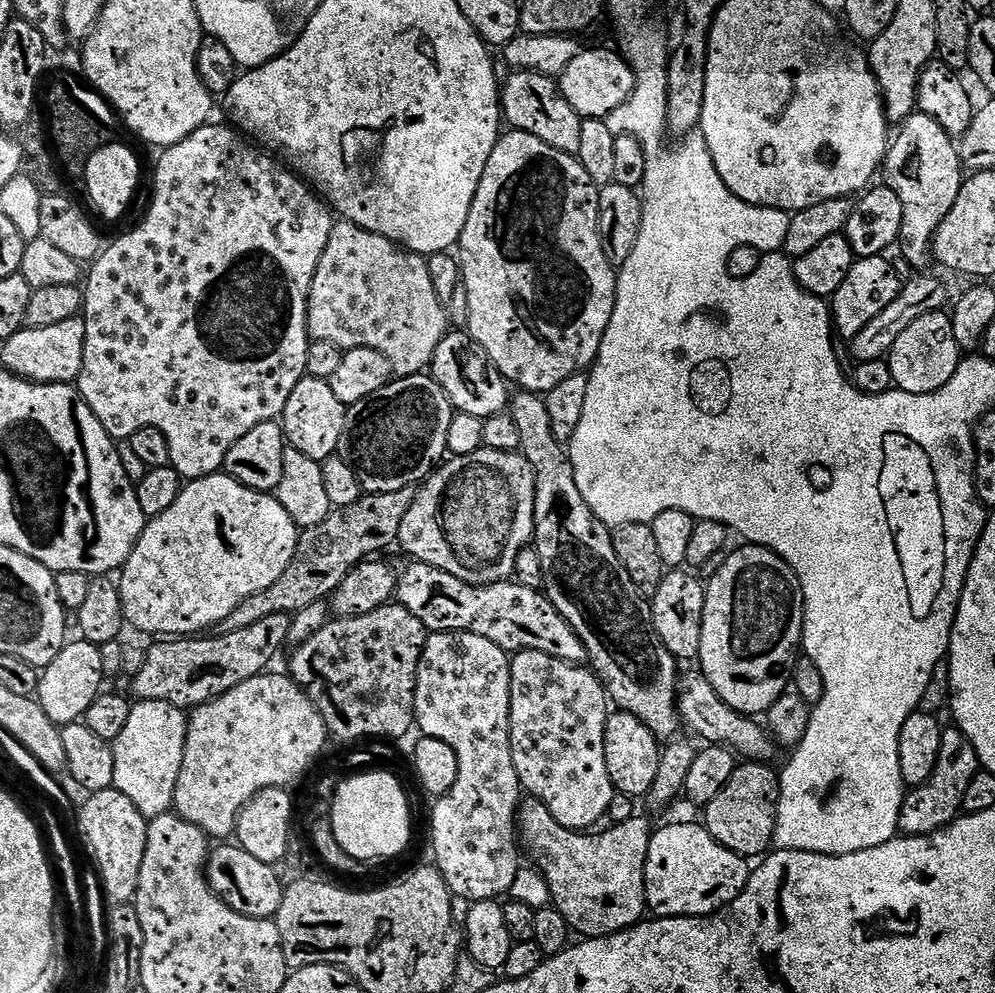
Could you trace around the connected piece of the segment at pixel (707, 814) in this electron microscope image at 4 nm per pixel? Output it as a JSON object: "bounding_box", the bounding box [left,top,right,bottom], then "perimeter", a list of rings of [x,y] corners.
{"bounding_box":[702,762,778,858],"perimeter":[[[768,762],[737,763],[727,788],[718,793],[703,809],[702,823],[709,834],[722,846],[753,858],[759,852],[767,853],[774,827],[774,793],[778,788],[778,772]]]}

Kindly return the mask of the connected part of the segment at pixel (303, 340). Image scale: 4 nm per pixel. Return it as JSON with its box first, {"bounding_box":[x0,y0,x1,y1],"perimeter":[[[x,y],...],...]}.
{"bounding_box":[76,127,334,482],"perimeter":[[[212,127],[199,128],[184,141],[165,147],[159,153],[156,189],[152,192],[152,205],[144,221],[133,232],[126,233],[113,248],[105,247],[91,265],[93,268],[86,278],[92,282],[92,292],[83,289],[83,311],[92,315],[90,324],[94,329],[94,339],[84,349],[83,370],[76,381],[80,396],[87,400],[115,441],[129,441],[133,434],[144,427],[159,428],[168,439],[170,466],[188,482],[221,471],[230,446],[234,446],[242,434],[254,430],[254,426],[267,420],[276,420],[287,407],[292,392],[301,387],[300,379],[304,372],[306,376],[310,368],[308,294],[334,227],[333,209],[299,175],[296,177],[274,157],[259,152],[250,141],[235,136],[230,129]]]}

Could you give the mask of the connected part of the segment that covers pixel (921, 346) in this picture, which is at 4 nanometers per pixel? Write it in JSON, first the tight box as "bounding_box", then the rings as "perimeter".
{"bounding_box":[890,310,962,392],"perimeter":[[[931,310],[922,314],[917,321],[910,323],[898,340],[894,342],[890,351],[890,368],[893,374],[893,383],[909,392],[925,392],[928,386],[933,389],[942,387],[950,382],[951,376],[956,373],[962,359],[961,341],[957,340],[952,325],[952,316],[949,313]]]}

